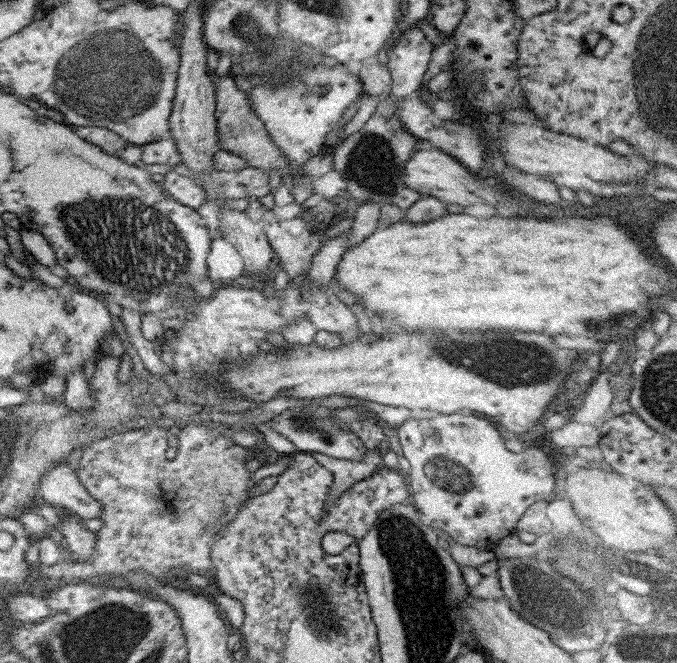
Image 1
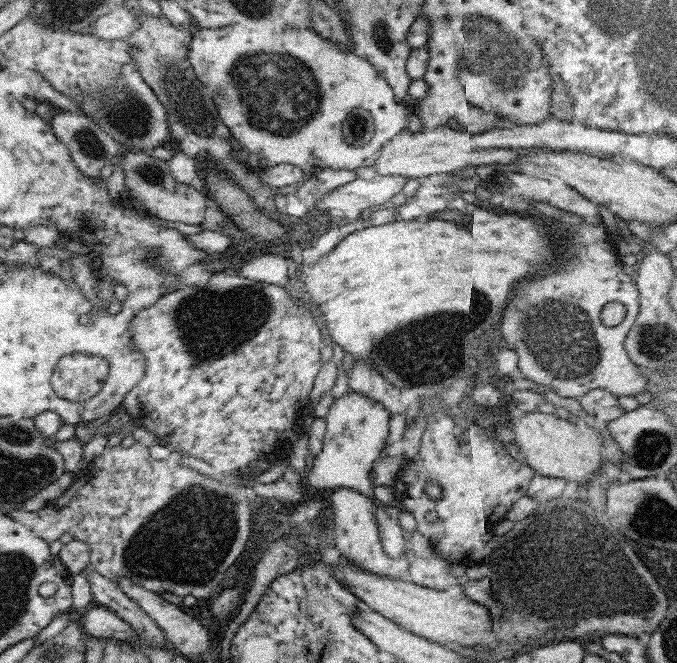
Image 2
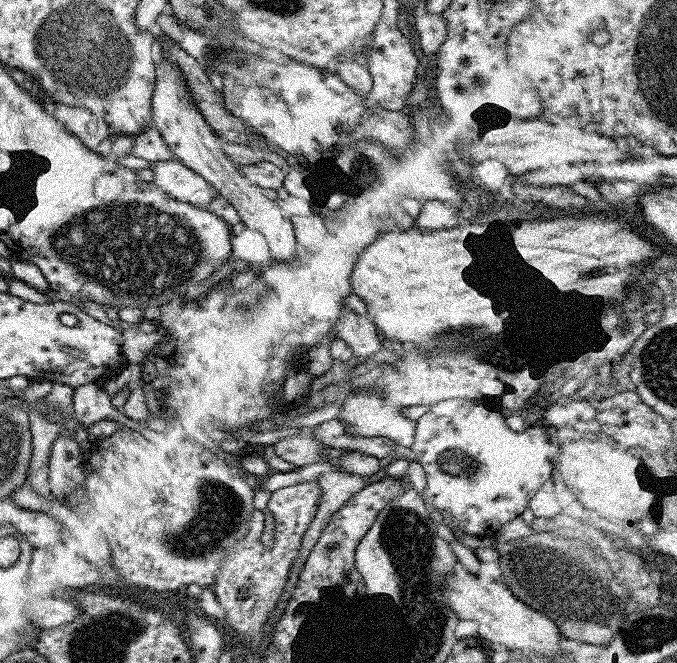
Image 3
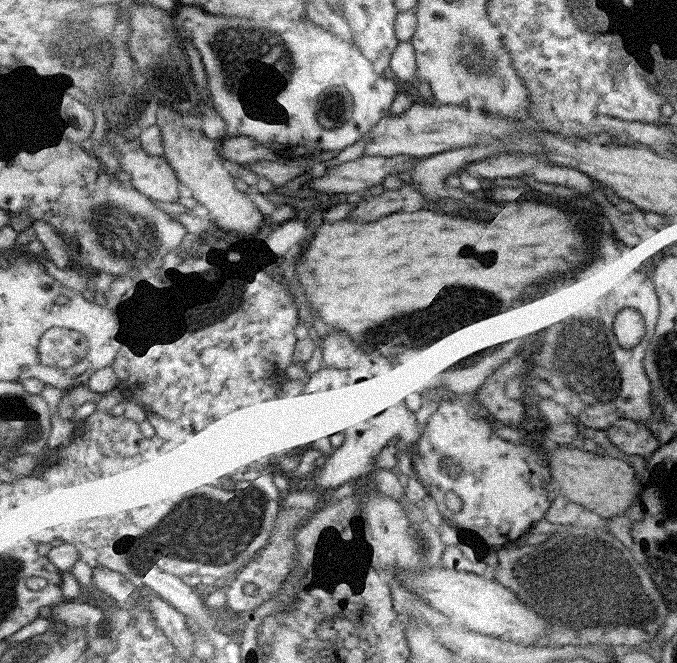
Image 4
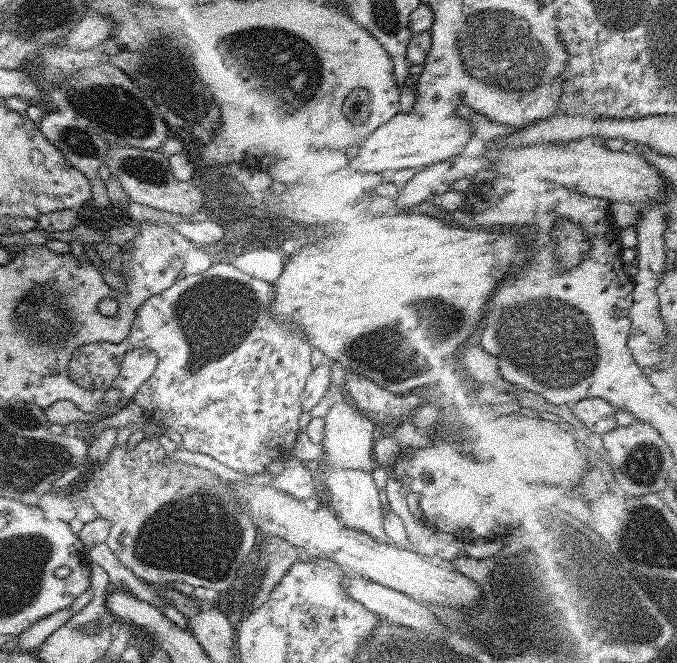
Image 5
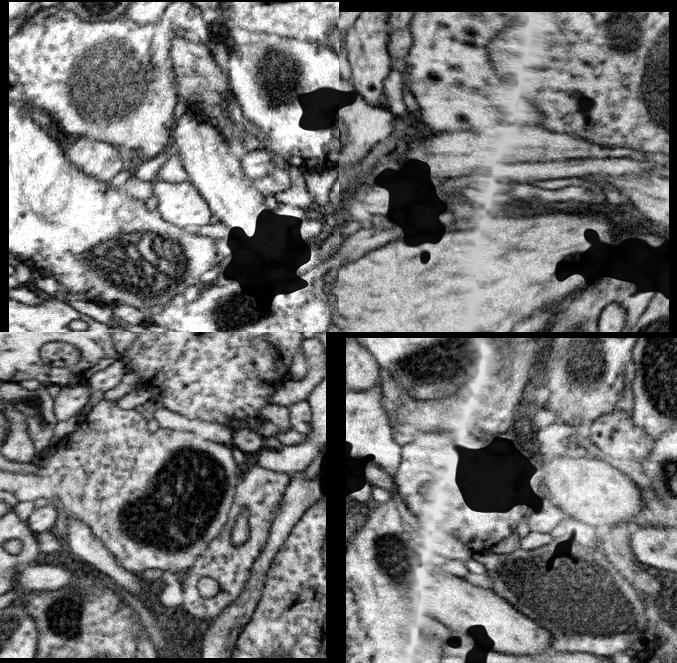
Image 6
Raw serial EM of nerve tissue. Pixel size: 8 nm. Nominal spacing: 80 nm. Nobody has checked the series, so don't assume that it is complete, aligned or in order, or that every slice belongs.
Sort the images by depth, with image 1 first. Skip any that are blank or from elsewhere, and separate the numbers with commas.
1, 3, 6, 4, 2, 5

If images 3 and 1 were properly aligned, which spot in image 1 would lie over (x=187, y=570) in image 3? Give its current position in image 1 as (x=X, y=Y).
(x=187, y=560)

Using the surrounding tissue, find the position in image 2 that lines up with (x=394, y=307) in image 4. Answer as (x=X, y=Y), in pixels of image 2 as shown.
(x=416, y=316)

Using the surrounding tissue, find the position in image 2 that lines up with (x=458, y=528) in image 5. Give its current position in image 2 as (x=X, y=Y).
(x=459, y=549)

